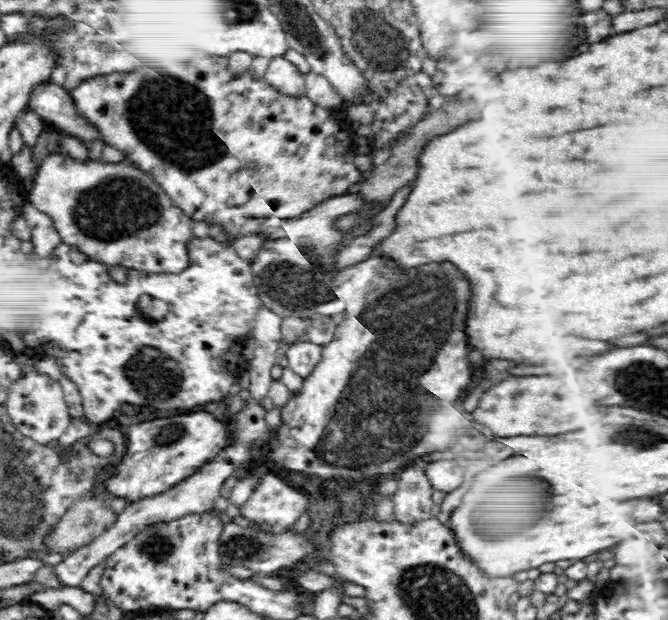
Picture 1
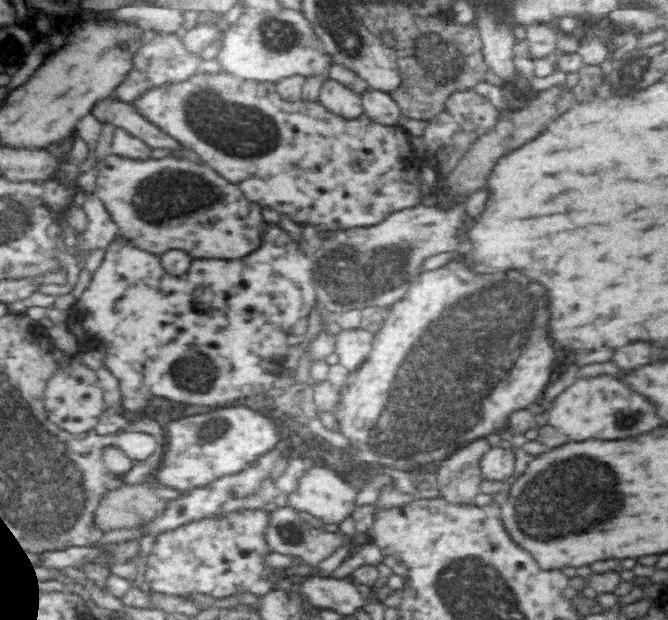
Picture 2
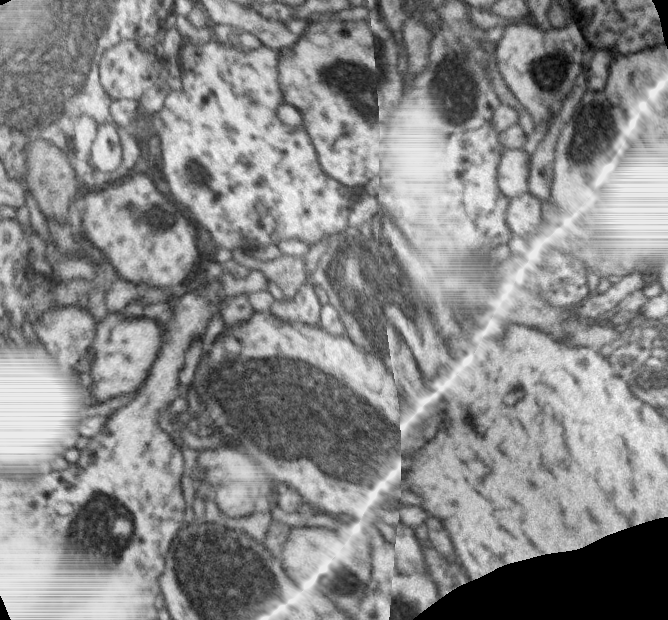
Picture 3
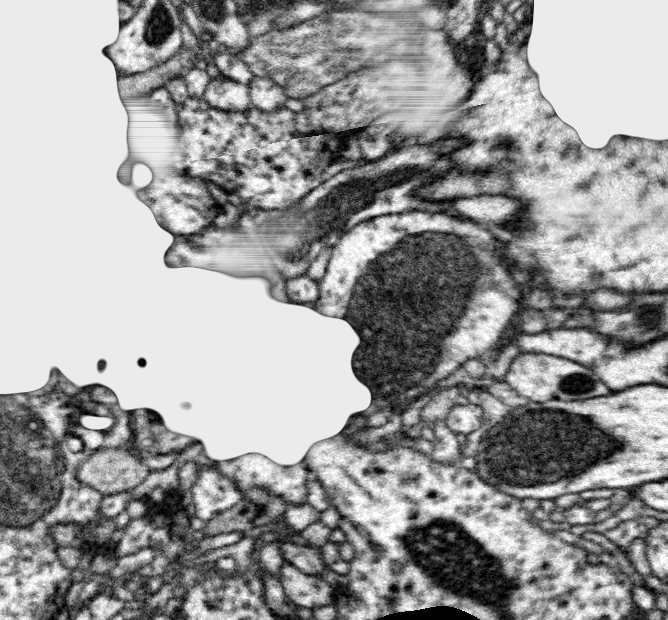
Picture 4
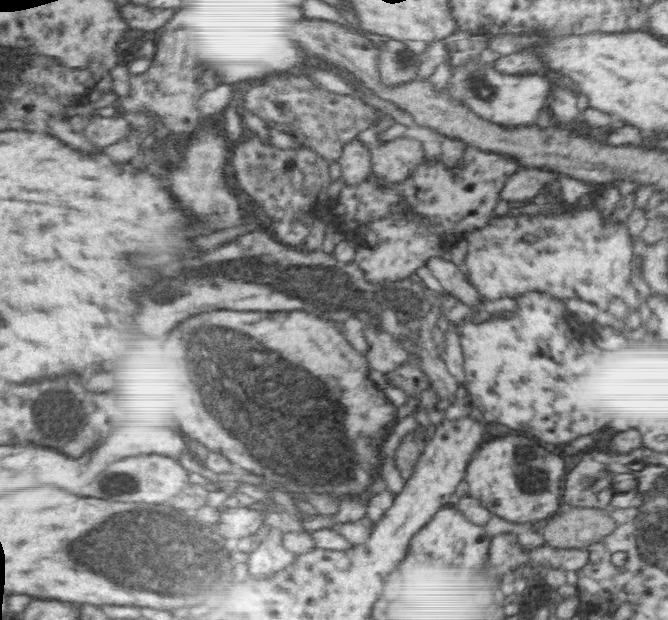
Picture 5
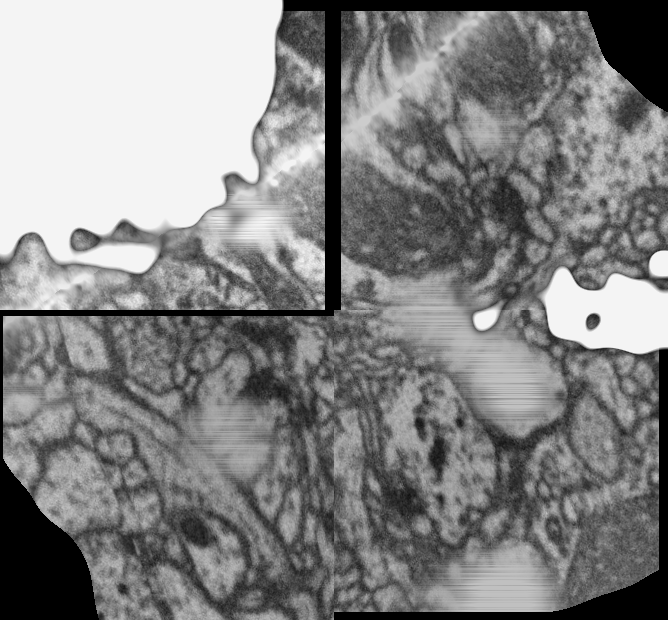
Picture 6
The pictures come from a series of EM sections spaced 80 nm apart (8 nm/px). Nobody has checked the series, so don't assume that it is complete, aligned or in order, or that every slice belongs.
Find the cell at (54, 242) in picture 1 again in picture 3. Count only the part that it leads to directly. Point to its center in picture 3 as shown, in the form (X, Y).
(280, 36)

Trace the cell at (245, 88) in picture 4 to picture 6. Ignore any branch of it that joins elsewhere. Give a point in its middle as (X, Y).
(217, 390)

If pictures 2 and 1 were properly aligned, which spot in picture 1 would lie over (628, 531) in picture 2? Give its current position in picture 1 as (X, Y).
(569, 537)

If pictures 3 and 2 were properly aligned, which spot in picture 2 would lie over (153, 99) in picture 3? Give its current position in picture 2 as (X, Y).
(113, 382)

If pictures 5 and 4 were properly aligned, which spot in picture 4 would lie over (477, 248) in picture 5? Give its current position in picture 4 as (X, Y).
(195, 192)

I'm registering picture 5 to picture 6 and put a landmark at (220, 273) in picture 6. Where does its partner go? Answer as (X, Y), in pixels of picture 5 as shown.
(279, 240)

